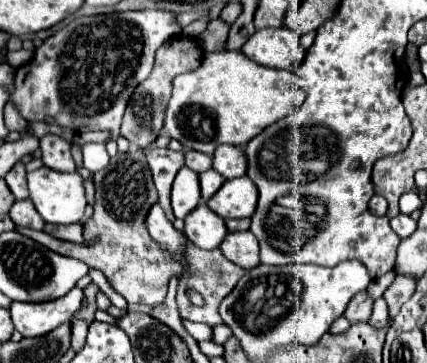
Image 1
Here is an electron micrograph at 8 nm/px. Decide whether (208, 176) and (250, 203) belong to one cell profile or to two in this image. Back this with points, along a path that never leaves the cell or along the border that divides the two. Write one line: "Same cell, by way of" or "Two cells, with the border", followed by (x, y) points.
Two cells, with the border (206, 203), (213, 195), (215, 195), (215, 193), (217, 193), (217, 191), (219, 191), (221, 185), (223, 185), (223, 183), (226, 180)

